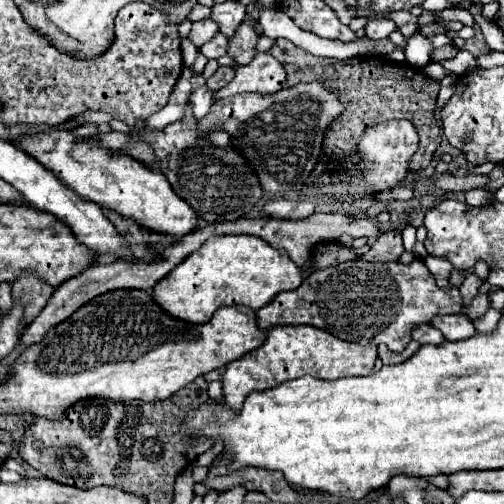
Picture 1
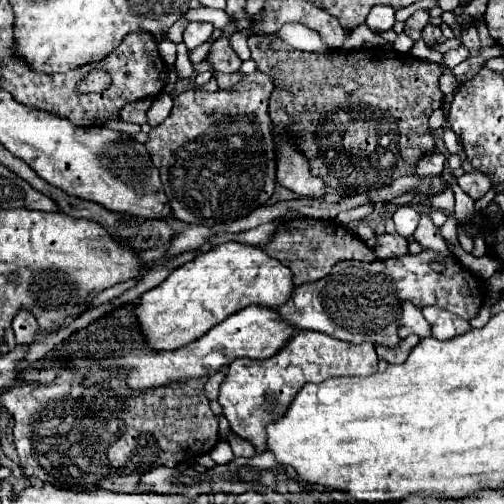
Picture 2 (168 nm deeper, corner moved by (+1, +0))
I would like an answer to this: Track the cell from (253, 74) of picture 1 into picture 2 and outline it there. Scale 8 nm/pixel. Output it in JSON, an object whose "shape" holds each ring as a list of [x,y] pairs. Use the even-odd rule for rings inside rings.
{"shape":[[[255,71],[243,75],[241,83],[227,91],[209,93],[195,87],[173,99],[171,115],[159,127],[151,129],[145,147],[151,153],[153,165],[161,173],[161,183],[175,219],[191,225],[213,227],[241,219],[267,203],[275,189],[275,143],[267,113],[271,91],[273,81],[269,75]]]}

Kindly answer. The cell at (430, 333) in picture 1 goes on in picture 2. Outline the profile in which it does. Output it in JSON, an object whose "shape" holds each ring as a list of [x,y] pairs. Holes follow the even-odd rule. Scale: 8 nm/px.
{"shape":[[[405,303],[403,317],[401,317],[401,323],[399,323],[399,337],[405,339],[411,333],[415,333],[419,337],[429,337],[431,335],[431,327],[425,321],[425,317],[423,317],[419,307],[415,307],[411,303]]]}

